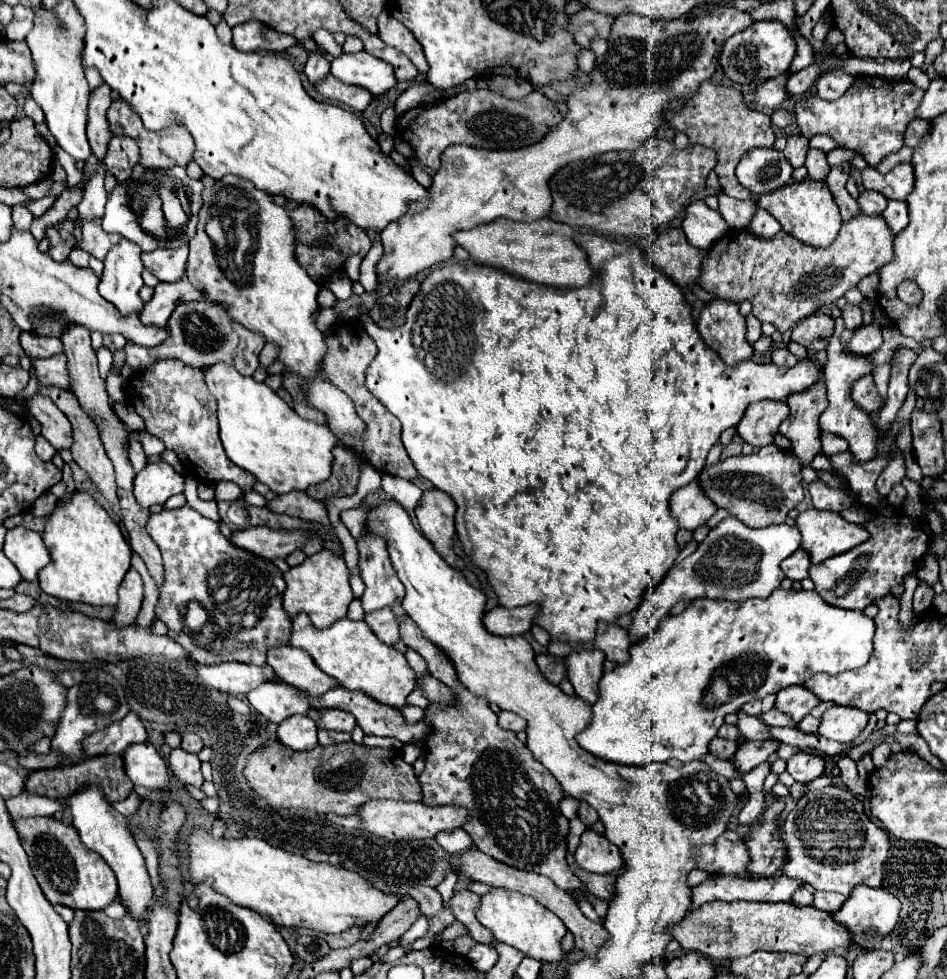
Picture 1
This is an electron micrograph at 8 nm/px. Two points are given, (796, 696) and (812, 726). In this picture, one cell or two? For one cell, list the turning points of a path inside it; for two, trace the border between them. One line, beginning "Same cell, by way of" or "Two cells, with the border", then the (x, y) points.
Two cells, with the border (796, 724), (799, 724), (799, 721), (803, 717), (809, 715), (809, 713), (811, 713), (812, 711)

